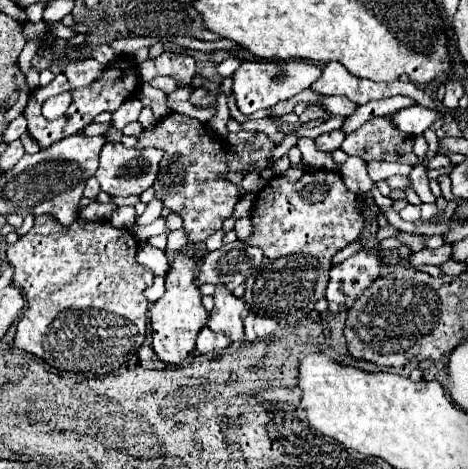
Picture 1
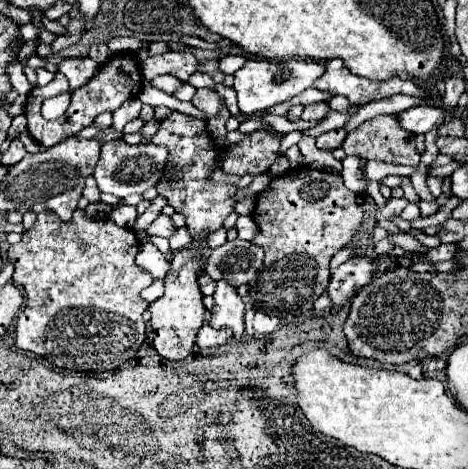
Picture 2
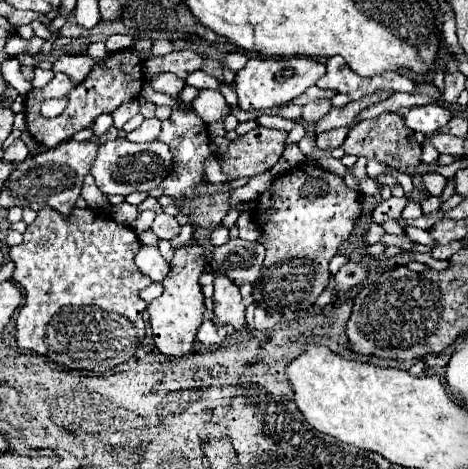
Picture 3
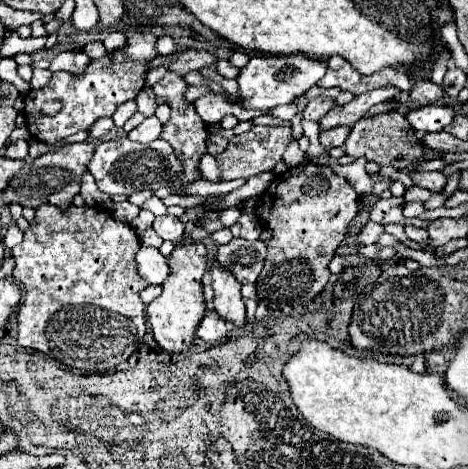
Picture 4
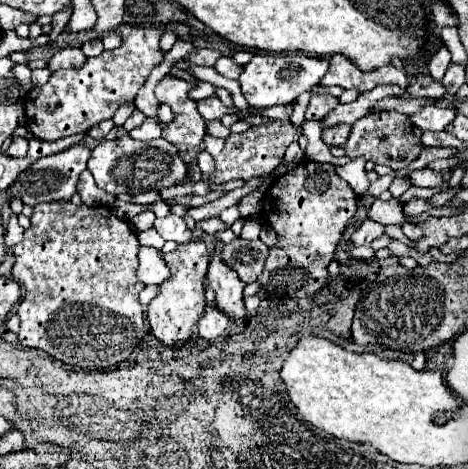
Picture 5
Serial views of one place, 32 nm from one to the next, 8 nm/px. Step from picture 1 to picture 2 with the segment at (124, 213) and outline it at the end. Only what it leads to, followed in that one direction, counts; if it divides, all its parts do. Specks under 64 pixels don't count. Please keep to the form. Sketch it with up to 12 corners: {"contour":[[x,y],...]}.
{"contour":[[116,206],[110,214],[118,226],[132,228],[136,206]]}

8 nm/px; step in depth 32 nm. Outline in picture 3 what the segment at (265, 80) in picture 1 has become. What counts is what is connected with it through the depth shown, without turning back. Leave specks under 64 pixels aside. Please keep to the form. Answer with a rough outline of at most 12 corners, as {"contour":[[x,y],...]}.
{"contour":[[250,58],[236,72],[240,110],[282,106],[314,86],[312,58]]}

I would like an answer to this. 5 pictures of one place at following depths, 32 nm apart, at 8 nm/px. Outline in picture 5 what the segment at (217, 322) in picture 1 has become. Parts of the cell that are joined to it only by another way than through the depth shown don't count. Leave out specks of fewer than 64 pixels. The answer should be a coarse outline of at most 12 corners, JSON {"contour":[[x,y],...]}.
{"contour":[[220,260],[208,268],[214,304],[236,322],[246,320],[244,282]]}

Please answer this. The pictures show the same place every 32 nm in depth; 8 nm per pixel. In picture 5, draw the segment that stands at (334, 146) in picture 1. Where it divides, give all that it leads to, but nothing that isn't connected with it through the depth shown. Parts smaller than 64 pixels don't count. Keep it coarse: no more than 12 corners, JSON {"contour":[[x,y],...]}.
{"contour":[[348,124],[326,128],[322,142],[326,146],[342,146],[350,134]]}

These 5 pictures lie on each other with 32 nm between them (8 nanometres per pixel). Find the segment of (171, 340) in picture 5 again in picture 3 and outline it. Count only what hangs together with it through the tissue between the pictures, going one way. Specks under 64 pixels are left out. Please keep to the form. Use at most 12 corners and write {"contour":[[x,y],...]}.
{"contour":[[202,246],[174,250],[148,304],[154,344],[186,356],[204,320]]}

